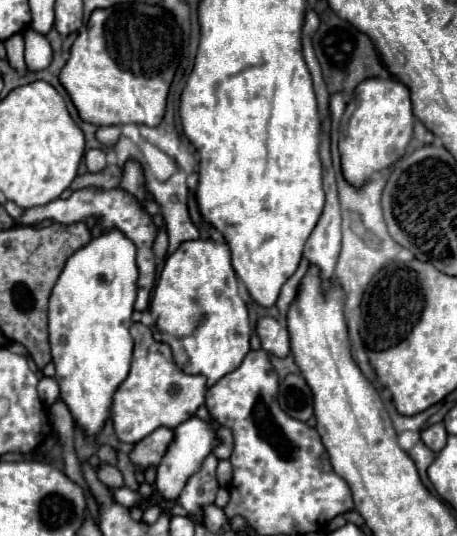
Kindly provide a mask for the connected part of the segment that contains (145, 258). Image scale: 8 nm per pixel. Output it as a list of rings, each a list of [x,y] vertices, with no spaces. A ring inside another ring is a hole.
[[[84,188],[84,190],[76,190],[72,192],[72,196],[68,200],[54,200],[54,202],[48,202],[44,206],[34,206],[34,208],[28,208],[22,212],[22,218],[18,218],[16,222],[18,224],[24,224],[24,226],[34,226],[42,220],[48,220],[52,218],[54,222],[60,222],[60,224],[72,224],[72,222],[80,222],[80,220],[86,220],[90,216],[100,216],[100,224],[104,228],[118,228],[122,230],[134,244],[136,244],[136,262],[138,262],[138,298],[136,298],[136,304],[134,308],[136,310],[146,310],[148,308],[148,302],[150,302],[150,292],[154,288],[154,278],[156,278],[156,266],[152,262],[152,242],[156,238],[156,228],[152,224],[152,218],[142,210],[142,206],[138,202],[128,202],[124,190],[120,188],[114,188],[114,190],[98,190],[98,188]]]

